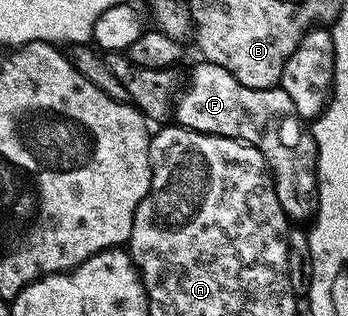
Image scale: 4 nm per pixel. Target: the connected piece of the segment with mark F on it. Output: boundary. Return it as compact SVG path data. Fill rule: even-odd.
M201 60L200 65L196 65L192 69L192 74L188 77L188 86L180 93L180 98L175 98L174 101L174 121L175 124L180 125L184 129L193 129L199 133L209 133L215 137L229 137L235 141L243 141L245 145L253 145L256 150L262 155L262 159L268 165L268 171L272 174L272 182L276 188L276 194L278 195L278 203L282 203L282 211L293 222L304 221L307 222L314 213L314 202L316 200L316 144L312 138L311 132L306 128L305 122L301 118L297 117L292 104L290 103L290 95L286 95L286 91L279 87L275 89L251 89L246 87L242 83L238 83L238 79L234 79L234 75L230 75L228 71L222 67L218 67L214 63L210 63L206 60Z

